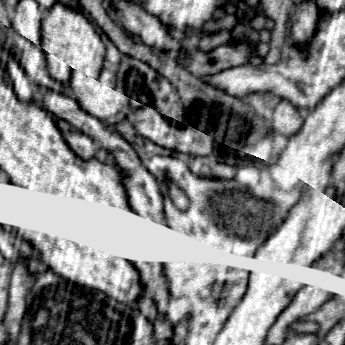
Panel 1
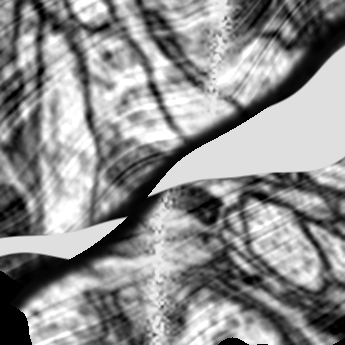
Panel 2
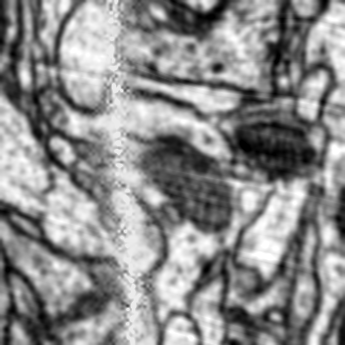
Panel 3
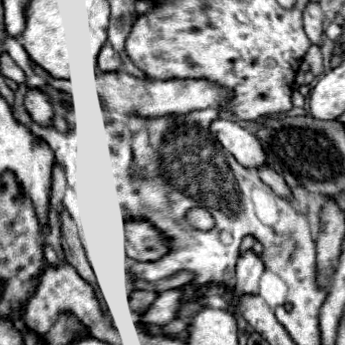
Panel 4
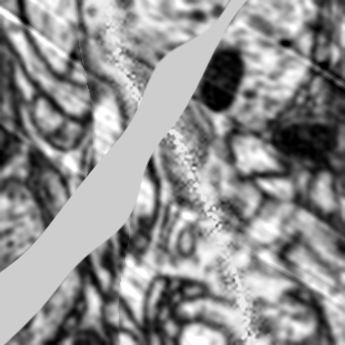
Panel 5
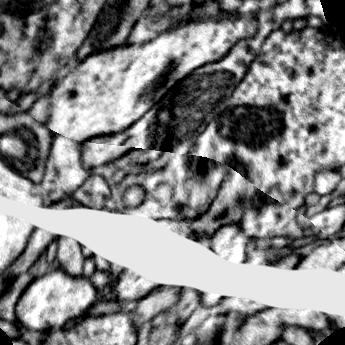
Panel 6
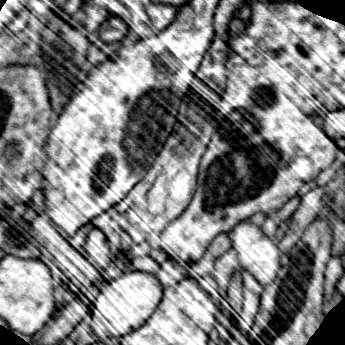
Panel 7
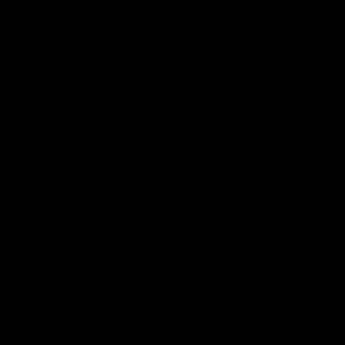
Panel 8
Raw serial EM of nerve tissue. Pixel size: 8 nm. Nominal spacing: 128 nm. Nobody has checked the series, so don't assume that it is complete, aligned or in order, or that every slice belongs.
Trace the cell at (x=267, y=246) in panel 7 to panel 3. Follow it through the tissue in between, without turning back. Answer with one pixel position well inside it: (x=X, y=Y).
(x=154, y=118)

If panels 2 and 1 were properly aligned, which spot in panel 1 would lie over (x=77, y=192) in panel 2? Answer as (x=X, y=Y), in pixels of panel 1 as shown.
(x=293, y=228)

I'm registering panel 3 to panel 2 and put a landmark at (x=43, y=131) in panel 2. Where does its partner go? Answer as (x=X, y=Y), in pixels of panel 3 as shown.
(x=276, y=276)

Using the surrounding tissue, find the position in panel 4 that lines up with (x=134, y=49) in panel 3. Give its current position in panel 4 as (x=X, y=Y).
(x=141, y=53)

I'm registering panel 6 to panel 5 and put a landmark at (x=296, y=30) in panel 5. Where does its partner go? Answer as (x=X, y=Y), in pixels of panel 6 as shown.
(x=321, y=165)

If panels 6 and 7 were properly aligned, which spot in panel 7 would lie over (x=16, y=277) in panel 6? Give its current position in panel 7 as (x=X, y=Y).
(x=67, y=316)

